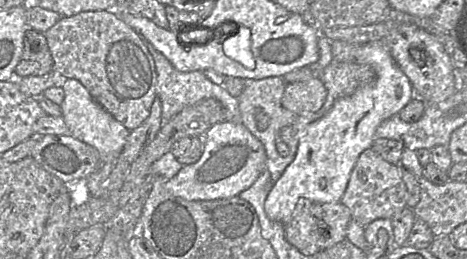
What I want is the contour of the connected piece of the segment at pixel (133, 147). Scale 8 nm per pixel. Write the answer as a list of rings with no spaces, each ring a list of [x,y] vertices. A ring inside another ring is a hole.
[[[156,96],[147,119],[138,128],[129,133],[127,142],[118,157],[119,162],[127,162],[131,165],[152,142],[162,127],[161,112],[161,100]]]

